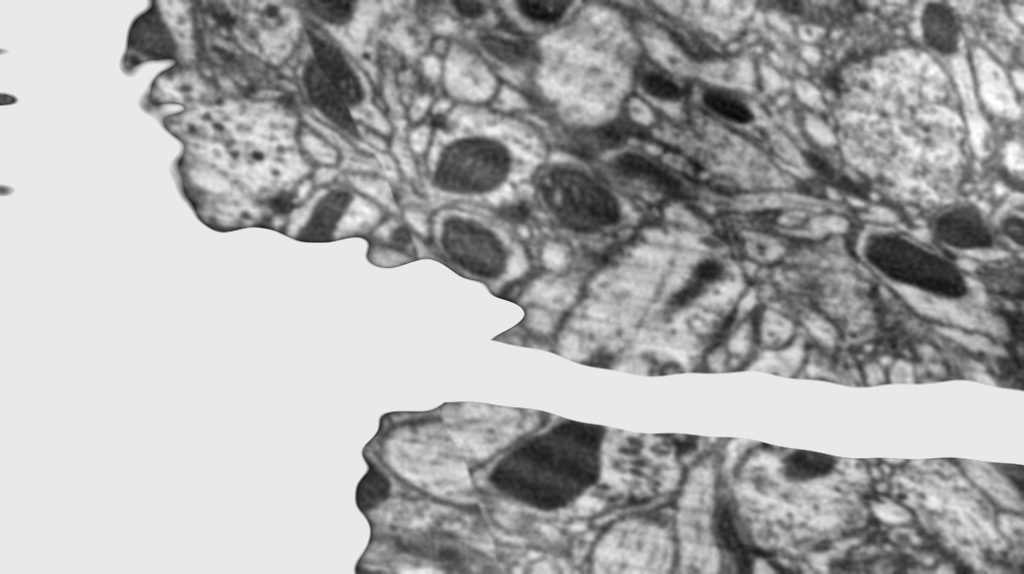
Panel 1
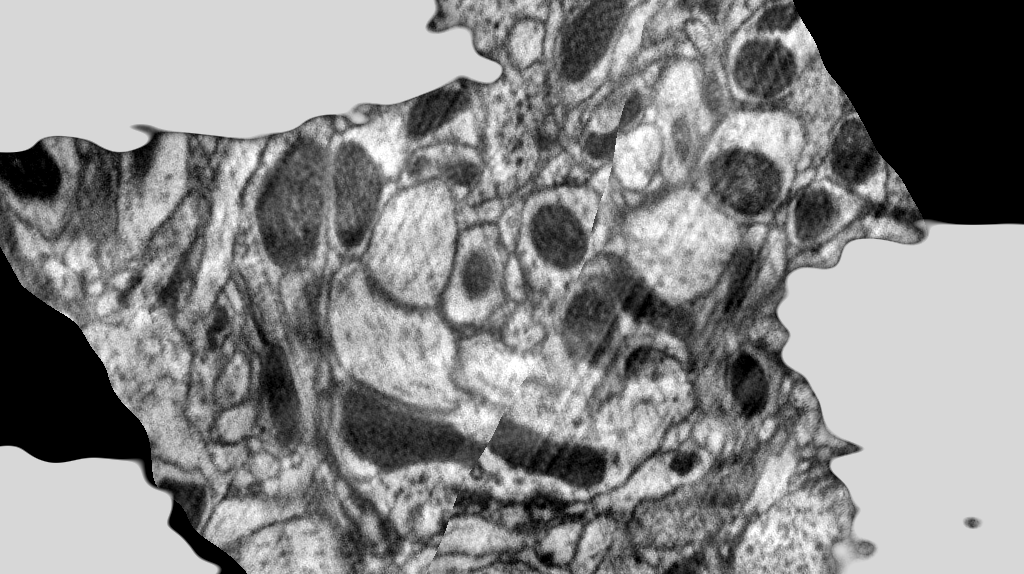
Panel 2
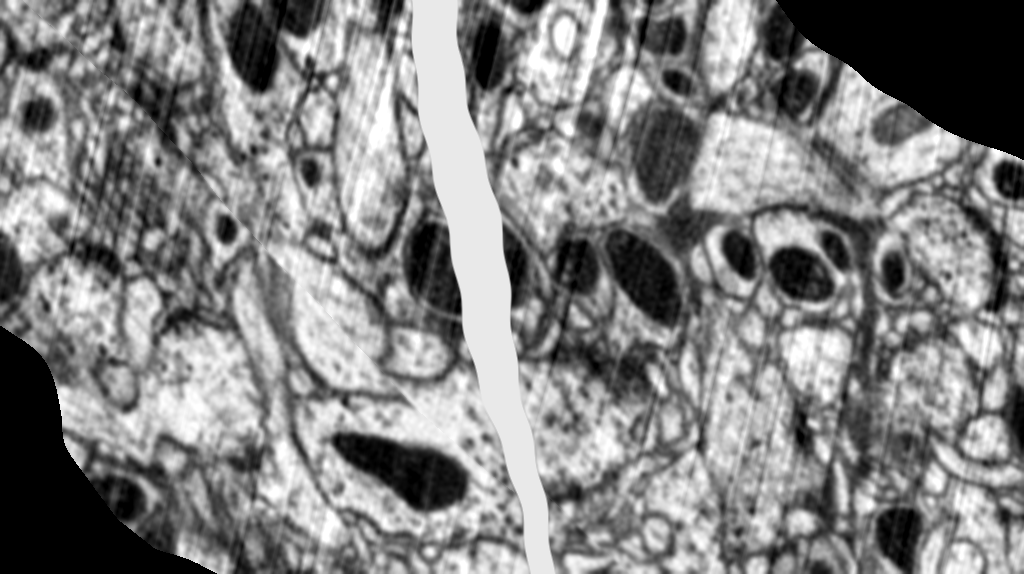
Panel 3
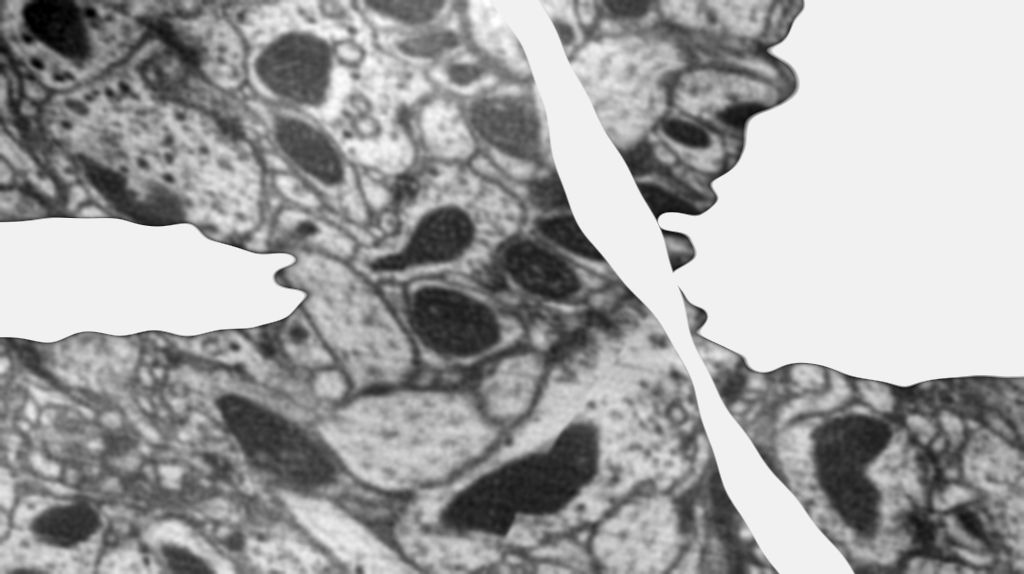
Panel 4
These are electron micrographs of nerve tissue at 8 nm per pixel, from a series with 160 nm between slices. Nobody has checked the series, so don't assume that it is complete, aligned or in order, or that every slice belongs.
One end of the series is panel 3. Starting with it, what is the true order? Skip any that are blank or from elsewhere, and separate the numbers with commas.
3, 4, 1, 2

